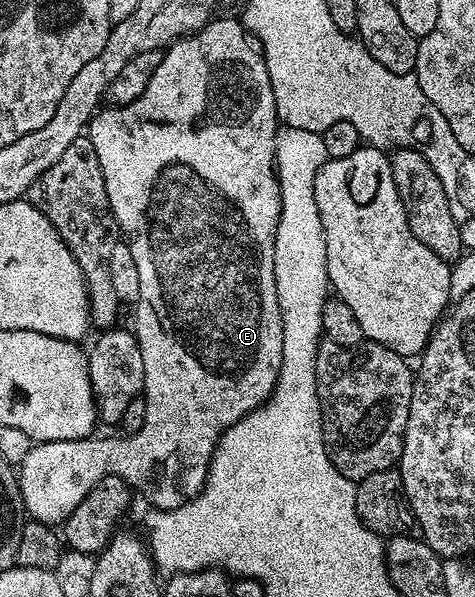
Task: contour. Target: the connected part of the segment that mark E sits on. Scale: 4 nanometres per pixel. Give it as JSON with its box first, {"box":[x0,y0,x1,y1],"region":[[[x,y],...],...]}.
{"box":[17,18,283,525],"region":[[[212,18],[210,22],[204,24],[202,28],[194,34],[189,34],[184,38],[176,39],[171,46],[163,51],[163,60],[161,65],[157,65],[157,73],[153,73],[153,77],[149,81],[149,85],[145,89],[145,93],[141,93],[141,97],[137,97],[137,101],[133,101],[124,107],[114,105],[108,106],[106,109],[100,110],[98,114],[92,118],[89,124],[89,137],[93,141],[93,149],[97,149],[97,161],[101,161],[101,173],[105,177],[105,189],[109,197],[109,205],[111,212],[115,214],[115,226],[118,234],[129,245],[129,249],[133,253],[133,261],[137,264],[137,278],[141,281],[141,297],[139,302],[134,304],[135,324],[133,330],[135,339],[141,345],[141,361],[145,365],[145,381],[143,382],[143,393],[141,398],[145,401],[145,425],[141,425],[141,429],[137,429],[137,433],[132,435],[124,434],[123,439],[115,439],[112,443],[102,443],[96,437],[88,437],[86,439],[74,439],[73,441],[49,441],[48,443],[35,443],[29,449],[29,453],[25,456],[25,461],[17,464],[17,478],[19,480],[19,496],[23,498],[23,510],[34,522],[46,523],[48,525],[62,525],[69,517],[69,513],[73,513],[73,509],[77,509],[77,505],[81,505],[81,501],[90,491],[95,488],[98,483],[105,477],[112,475],[113,477],[121,477],[127,482],[132,492],[144,495],[151,502],[152,508],[168,511],[169,509],[177,509],[181,505],[189,502],[199,490],[202,489],[203,483],[207,480],[207,466],[211,463],[211,454],[215,451],[215,445],[220,437],[222,437],[231,426],[233,426],[241,417],[248,415],[253,409],[257,409],[270,397],[275,388],[275,382],[279,376],[281,369],[281,347],[283,346],[283,314],[277,305],[277,285],[275,284],[275,274],[273,273],[273,245],[275,244],[275,234],[277,233],[277,221],[279,220],[279,183],[277,180],[277,168],[275,165],[275,132],[277,130],[277,116],[275,114],[275,102],[273,101],[273,85],[269,81],[269,73],[267,72],[267,62],[264,61],[260,48],[257,46],[254,38],[248,31],[243,28],[242,22],[236,19]]]}

